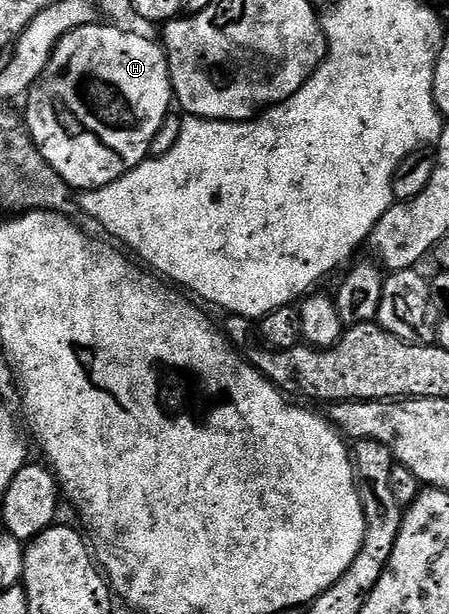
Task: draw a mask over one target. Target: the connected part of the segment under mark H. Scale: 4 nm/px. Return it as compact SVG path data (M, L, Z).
M102 22L90 23L87 27L69 32L55 47L49 65L45 65L41 77L25 96L27 128L37 145L37 149L43 154L45 161L49 161L49 165L53 165L53 169L57 169L57 173L61 173L61 177L66 183L79 193L92 191L98 187L107 187L125 173L129 173L137 165L141 165L143 160L151 155L153 137L157 137L157 129L161 129L161 125L173 111L173 92L171 90L171 74L167 64L167 52L156 40L154 43L153 40L146 39L145 36L138 35L135 31L122 31L119 27L103 26Z

